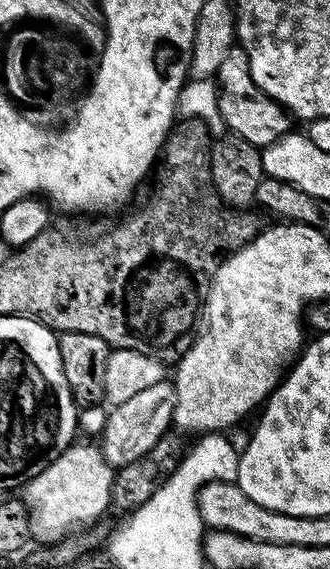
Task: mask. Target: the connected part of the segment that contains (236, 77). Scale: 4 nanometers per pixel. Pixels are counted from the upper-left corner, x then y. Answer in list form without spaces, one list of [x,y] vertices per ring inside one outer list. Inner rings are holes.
[[[232,47],[217,73],[217,85],[219,93],[219,112],[224,122],[232,133],[240,136],[262,150],[267,145],[277,142],[282,136],[292,131],[293,120],[287,109],[282,108],[273,98],[266,96],[253,82],[249,74],[249,58],[241,47]]]

